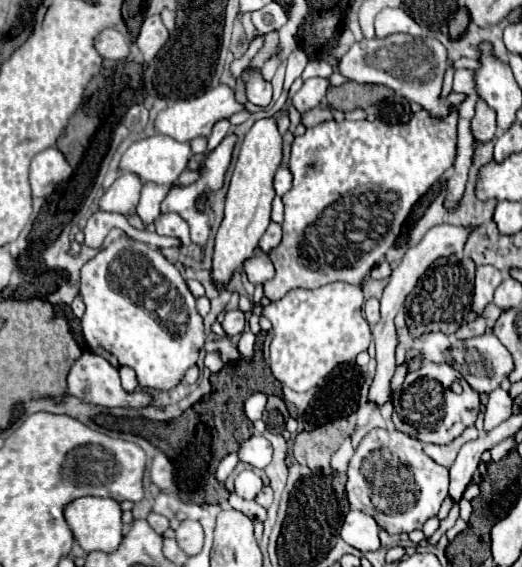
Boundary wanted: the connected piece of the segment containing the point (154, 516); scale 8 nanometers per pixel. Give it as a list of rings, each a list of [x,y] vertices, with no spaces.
[[[149,513],[147,523],[149,523],[159,535],[163,535],[163,531],[169,527],[169,519],[163,517],[163,515],[159,515],[159,513]]]

